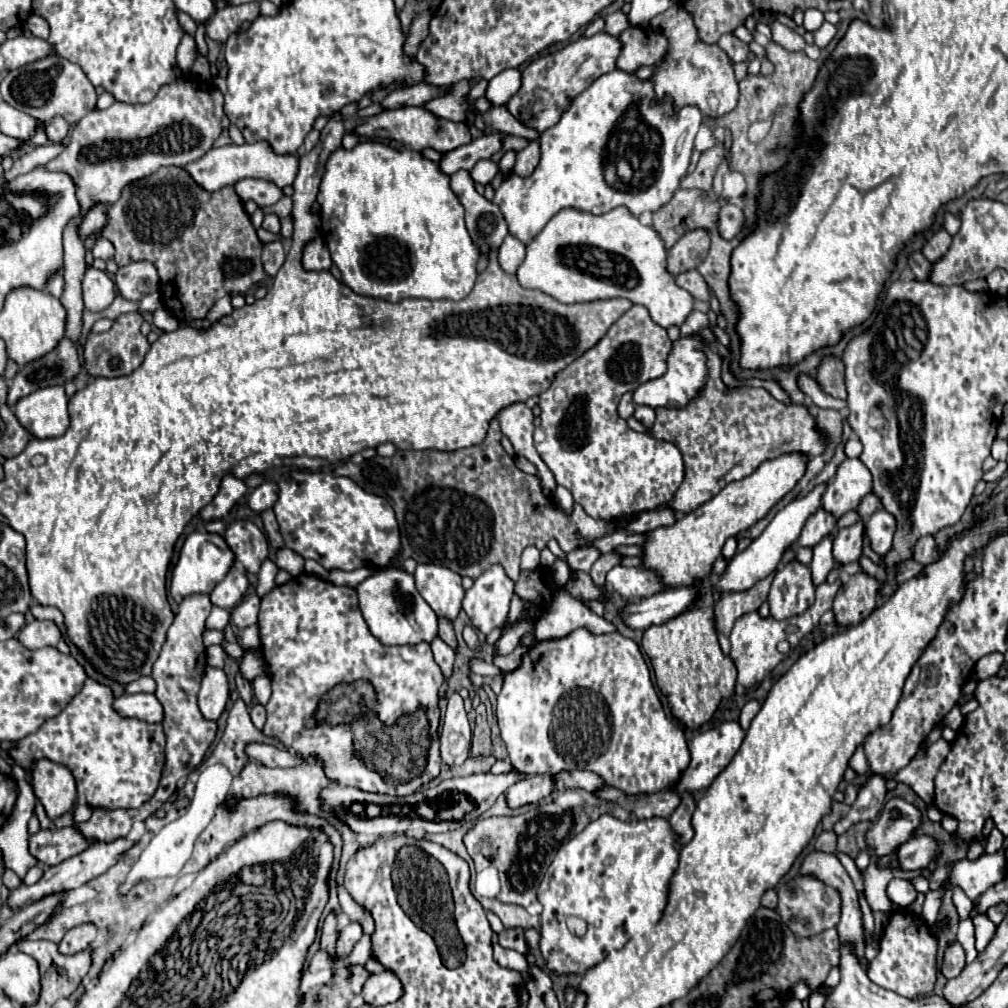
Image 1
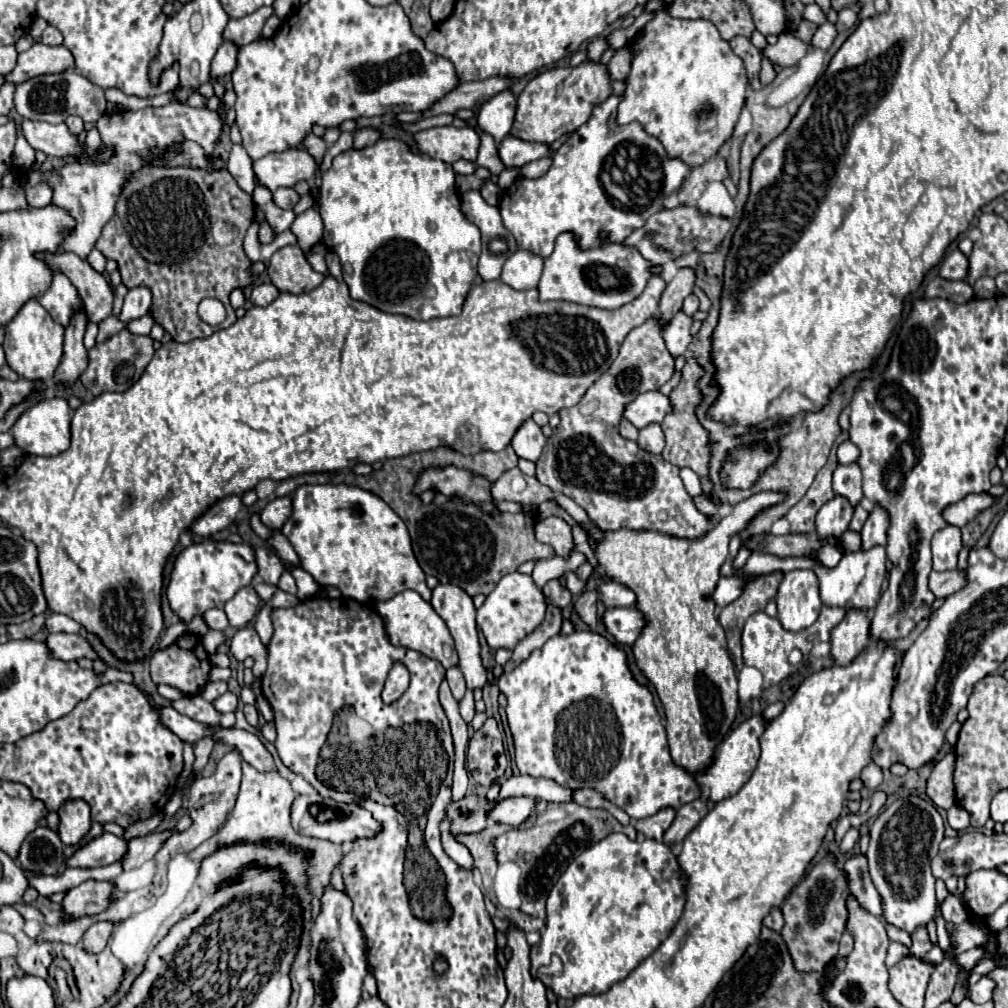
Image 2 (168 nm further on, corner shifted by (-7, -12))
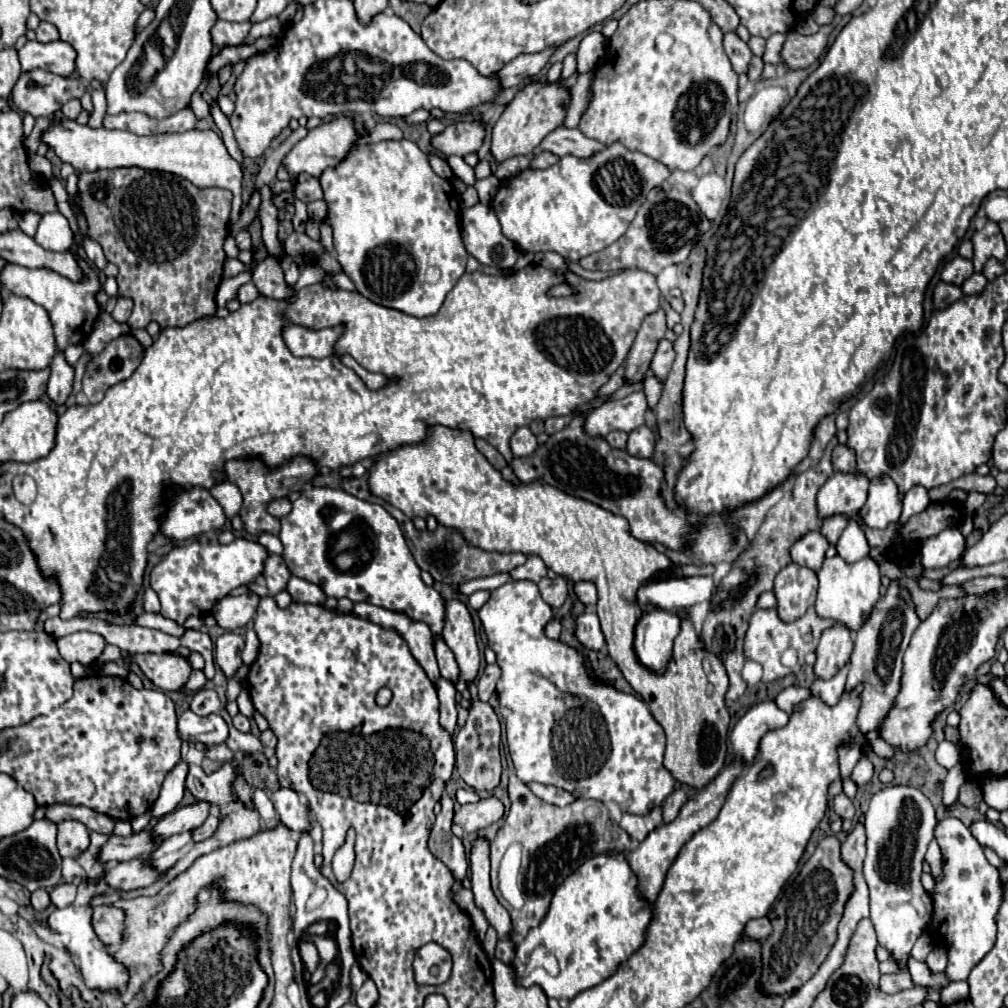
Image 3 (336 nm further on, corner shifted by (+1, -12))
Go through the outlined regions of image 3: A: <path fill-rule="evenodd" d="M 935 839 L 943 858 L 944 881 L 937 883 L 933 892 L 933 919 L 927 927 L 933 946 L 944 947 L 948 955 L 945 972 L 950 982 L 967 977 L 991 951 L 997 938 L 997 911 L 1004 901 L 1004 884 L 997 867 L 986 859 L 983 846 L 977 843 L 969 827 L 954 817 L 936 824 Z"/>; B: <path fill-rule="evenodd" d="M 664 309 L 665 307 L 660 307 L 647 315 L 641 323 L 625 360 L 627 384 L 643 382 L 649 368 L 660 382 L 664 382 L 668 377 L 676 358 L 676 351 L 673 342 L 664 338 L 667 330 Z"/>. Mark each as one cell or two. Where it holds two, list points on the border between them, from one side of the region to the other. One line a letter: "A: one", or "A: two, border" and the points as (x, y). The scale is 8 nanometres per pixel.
A: one
B: two, border (663, 338), (655, 348), (648, 365), (649, 367)

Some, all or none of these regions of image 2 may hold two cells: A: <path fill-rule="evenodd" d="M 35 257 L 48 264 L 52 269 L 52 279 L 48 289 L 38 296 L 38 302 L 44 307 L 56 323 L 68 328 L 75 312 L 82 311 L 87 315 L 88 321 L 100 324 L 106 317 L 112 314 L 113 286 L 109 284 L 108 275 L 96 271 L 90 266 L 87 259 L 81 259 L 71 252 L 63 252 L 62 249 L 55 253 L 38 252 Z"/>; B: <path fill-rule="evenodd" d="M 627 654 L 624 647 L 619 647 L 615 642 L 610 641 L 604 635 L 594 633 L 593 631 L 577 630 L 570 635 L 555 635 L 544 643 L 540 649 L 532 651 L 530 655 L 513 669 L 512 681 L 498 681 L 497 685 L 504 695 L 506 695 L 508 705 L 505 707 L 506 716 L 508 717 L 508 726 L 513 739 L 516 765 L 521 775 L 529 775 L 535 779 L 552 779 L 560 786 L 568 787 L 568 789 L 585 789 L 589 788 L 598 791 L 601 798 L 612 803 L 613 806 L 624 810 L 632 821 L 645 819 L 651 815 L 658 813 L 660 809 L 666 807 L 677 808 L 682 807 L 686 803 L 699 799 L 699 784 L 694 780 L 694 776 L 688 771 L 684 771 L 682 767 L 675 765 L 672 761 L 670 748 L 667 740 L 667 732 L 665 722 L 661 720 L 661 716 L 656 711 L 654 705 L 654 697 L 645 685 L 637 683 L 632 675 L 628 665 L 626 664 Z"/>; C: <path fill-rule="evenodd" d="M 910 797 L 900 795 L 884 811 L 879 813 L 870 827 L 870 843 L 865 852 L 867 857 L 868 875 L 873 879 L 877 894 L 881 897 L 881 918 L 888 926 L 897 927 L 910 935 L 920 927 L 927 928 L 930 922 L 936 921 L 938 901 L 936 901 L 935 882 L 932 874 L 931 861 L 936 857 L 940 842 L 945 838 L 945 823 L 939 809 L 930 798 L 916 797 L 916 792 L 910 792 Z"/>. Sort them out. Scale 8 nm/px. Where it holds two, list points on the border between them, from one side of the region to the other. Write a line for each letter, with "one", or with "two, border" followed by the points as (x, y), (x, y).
A: two, border (53, 272), (60, 271), (75, 287), (81, 298), (82, 308)
B: one
C: one

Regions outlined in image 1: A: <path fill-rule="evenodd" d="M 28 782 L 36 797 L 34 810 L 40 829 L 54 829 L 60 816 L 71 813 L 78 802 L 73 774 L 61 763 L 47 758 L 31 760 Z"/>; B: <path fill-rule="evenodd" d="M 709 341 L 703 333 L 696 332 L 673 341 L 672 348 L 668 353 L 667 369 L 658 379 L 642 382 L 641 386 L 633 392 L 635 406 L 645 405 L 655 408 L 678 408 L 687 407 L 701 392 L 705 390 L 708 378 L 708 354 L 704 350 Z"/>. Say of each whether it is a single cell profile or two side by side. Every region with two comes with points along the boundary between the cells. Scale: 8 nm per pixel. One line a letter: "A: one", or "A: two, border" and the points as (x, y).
A: two, border (36, 802), (45, 812), (55, 821)
B: one

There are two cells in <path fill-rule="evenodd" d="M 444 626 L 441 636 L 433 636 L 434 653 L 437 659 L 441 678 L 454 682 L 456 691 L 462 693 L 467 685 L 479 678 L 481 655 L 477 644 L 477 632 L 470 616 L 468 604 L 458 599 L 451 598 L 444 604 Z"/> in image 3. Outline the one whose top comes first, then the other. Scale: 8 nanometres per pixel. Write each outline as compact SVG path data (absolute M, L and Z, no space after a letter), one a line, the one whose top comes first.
M451 598L444 604L444 626L441 639L452 650L459 675L457 679L457 692L462 693L467 685L479 678L481 655L477 644L477 632L470 616L468 604L458 599Z
M433 636L433 646L441 678L457 684L459 668L452 650L446 645L444 639L441 639L441 636Z

